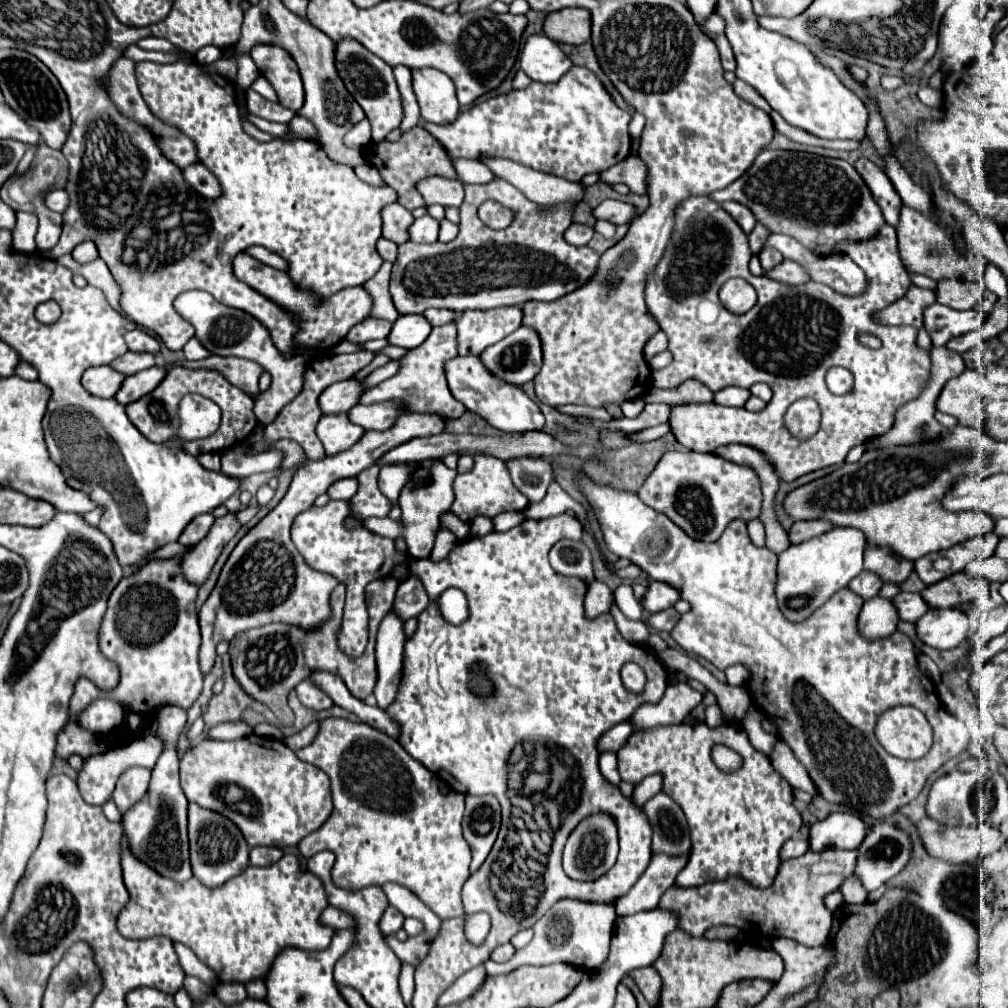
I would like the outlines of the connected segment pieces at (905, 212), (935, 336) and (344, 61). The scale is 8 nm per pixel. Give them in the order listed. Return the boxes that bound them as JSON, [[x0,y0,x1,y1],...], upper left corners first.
[[898,205,986,283],[924,303,988,345],[334,39,404,141]]

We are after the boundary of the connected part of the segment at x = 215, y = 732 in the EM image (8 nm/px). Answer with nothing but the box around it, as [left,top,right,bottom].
[210,723,252,739]

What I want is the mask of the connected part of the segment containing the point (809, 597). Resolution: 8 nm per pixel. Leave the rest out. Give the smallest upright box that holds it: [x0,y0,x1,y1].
[776,527,866,619]

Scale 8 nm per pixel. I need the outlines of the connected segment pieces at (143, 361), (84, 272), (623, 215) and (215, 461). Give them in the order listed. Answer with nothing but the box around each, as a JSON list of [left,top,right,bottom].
[[110,353,156,375],[57,254,124,315],[594,199,636,225],[198,453,220,471]]

